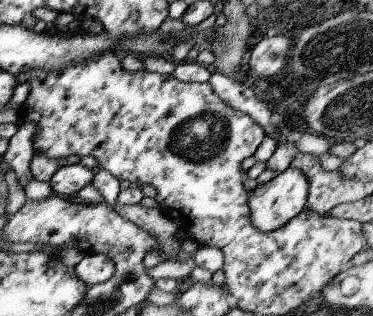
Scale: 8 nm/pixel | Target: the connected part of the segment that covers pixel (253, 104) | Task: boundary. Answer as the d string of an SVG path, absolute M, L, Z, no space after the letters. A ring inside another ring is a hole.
M211 72L209 86L219 96L219 100L229 104L233 110L245 112L247 116L251 116L251 120L255 120L255 124L263 128L265 136L273 138L277 144L281 142L281 136L277 134L277 126L273 122L273 112L265 106L265 102L257 100L257 96L253 94L253 88L247 88L217 72Z

